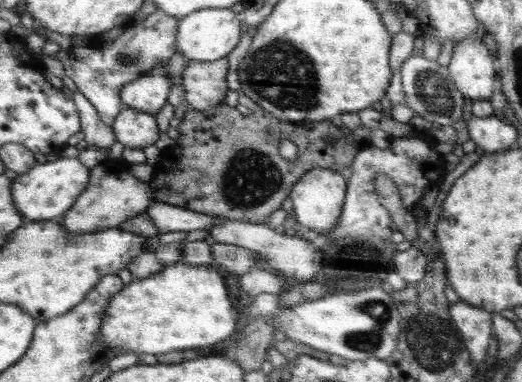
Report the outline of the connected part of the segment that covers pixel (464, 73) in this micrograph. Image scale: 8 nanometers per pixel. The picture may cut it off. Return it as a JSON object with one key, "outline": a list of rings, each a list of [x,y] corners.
{"outline":[[[476,33],[456,43],[448,72],[455,87],[467,95],[468,102],[488,99],[493,95],[496,74],[493,56]]]}

